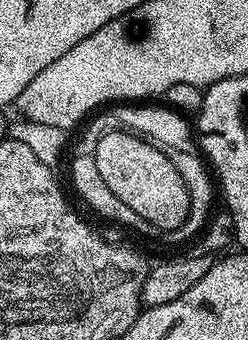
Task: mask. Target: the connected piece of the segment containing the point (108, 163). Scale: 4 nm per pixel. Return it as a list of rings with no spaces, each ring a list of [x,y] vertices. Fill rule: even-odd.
[[[110,131],[98,139],[93,157],[103,182],[139,218],[151,222],[154,230],[172,234],[189,217],[189,194],[179,170],[157,144],[131,131]]]

